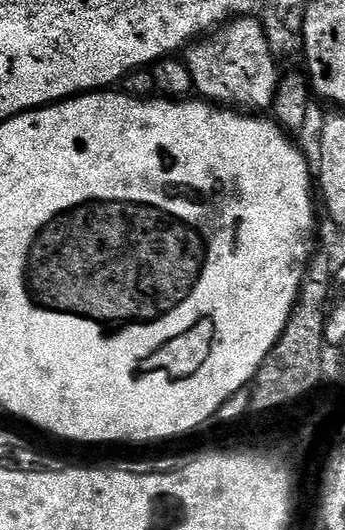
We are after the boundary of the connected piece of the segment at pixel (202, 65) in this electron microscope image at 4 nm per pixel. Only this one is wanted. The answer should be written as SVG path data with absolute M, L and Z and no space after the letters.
M230 18L220 27L210 31L208 35L190 43L183 58L191 69L193 90L202 100L226 109L240 109L245 113L265 113L273 106L277 84L281 82L282 72L277 71L279 61L273 56L273 50L267 41L265 30L261 27L260 18L245 18Z

